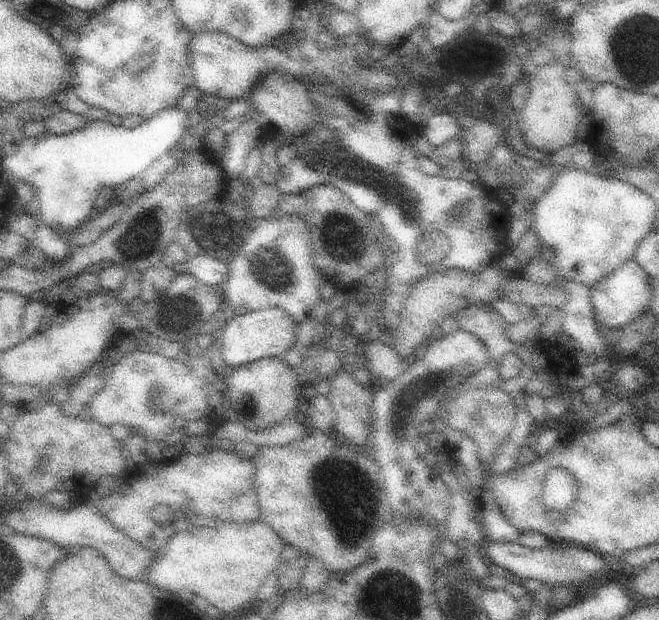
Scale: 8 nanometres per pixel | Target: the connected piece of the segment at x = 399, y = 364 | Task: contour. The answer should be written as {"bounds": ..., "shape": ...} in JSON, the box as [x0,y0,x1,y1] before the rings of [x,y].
{"bounds":[361,338,409,382],"shape":[[[373,338],[373,342],[363,344],[361,352],[363,352],[363,364],[375,380],[387,378],[391,382],[409,368],[409,360],[399,358],[397,350],[393,346],[383,344],[381,340]]]}

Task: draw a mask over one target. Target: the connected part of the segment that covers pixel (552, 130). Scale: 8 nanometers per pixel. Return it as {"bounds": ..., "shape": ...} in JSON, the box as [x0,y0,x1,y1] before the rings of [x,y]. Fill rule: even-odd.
{"bounds":[515,60,587,152],"shape":[[[555,60],[551,66],[541,66],[529,86],[527,92],[527,102],[525,108],[515,116],[517,128],[523,134],[525,146],[533,146],[541,152],[557,152],[563,150],[567,146],[571,146],[575,142],[575,134],[577,134],[577,124],[583,118],[583,114],[587,114],[587,110],[583,110],[583,100],[579,98],[577,90],[571,88],[571,84],[567,84],[565,80],[567,74],[567,64],[565,60]]]}

